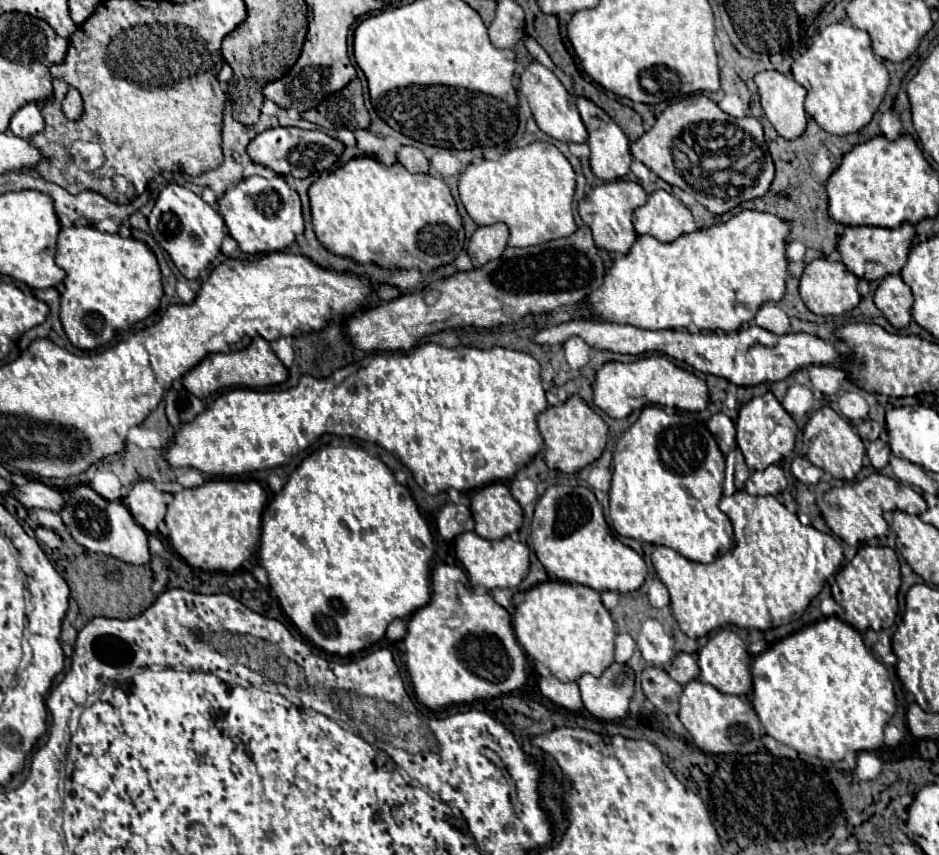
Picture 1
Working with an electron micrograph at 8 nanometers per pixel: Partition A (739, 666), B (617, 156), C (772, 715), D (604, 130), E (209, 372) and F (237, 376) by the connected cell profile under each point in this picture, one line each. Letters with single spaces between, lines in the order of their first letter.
A
B D
C
E F

